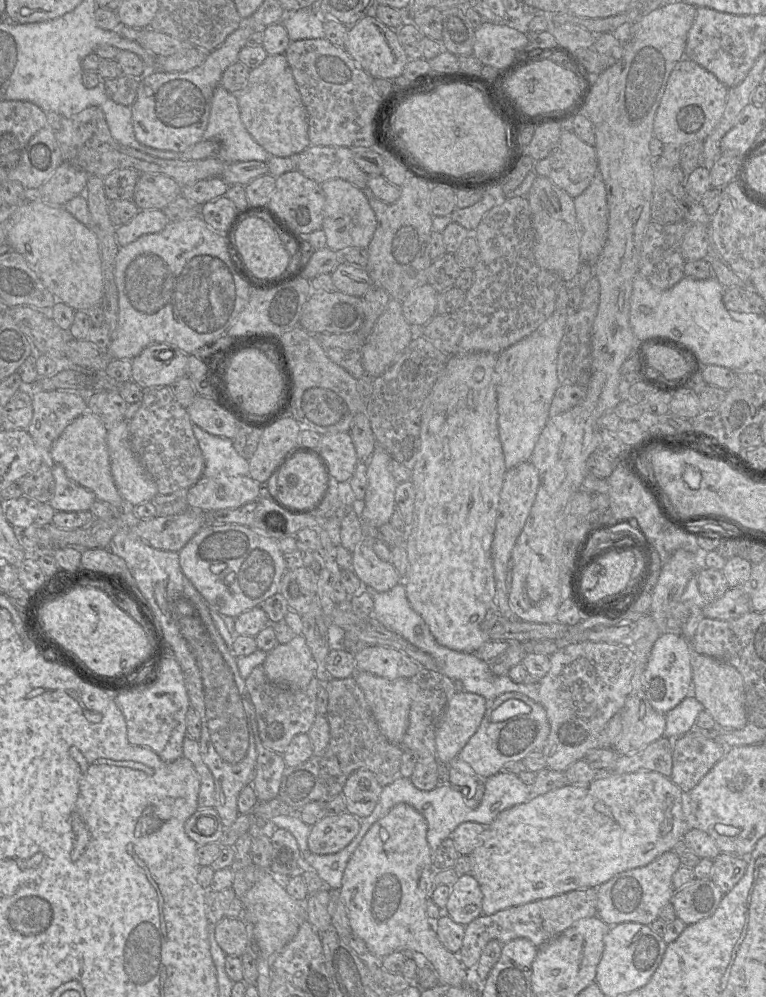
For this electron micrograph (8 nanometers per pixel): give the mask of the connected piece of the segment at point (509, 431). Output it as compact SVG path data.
M556 310L531 334L497 356L498 428L506 469L530 461L535 445L549 420L549 409L560 382L557 361L570 310Z

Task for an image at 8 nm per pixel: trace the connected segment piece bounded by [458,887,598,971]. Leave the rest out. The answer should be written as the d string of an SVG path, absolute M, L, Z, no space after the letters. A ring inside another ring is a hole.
M591 887L510 907L492 915L482 914L465 926L458 957L469 971L473 971L484 947L491 940L504 944L517 938L526 938L536 947L541 947L561 935L574 922L597 915L597 899L597 888Z

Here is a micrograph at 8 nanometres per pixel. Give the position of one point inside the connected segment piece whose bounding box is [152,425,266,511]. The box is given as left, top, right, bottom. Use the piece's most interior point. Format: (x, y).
(225, 484)

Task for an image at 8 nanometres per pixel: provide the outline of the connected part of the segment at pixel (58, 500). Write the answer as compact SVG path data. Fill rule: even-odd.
M54 464L52 474L55 480L55 491L49 504L55 511L88 511L97 500L91 490L69 479L62 465Z

